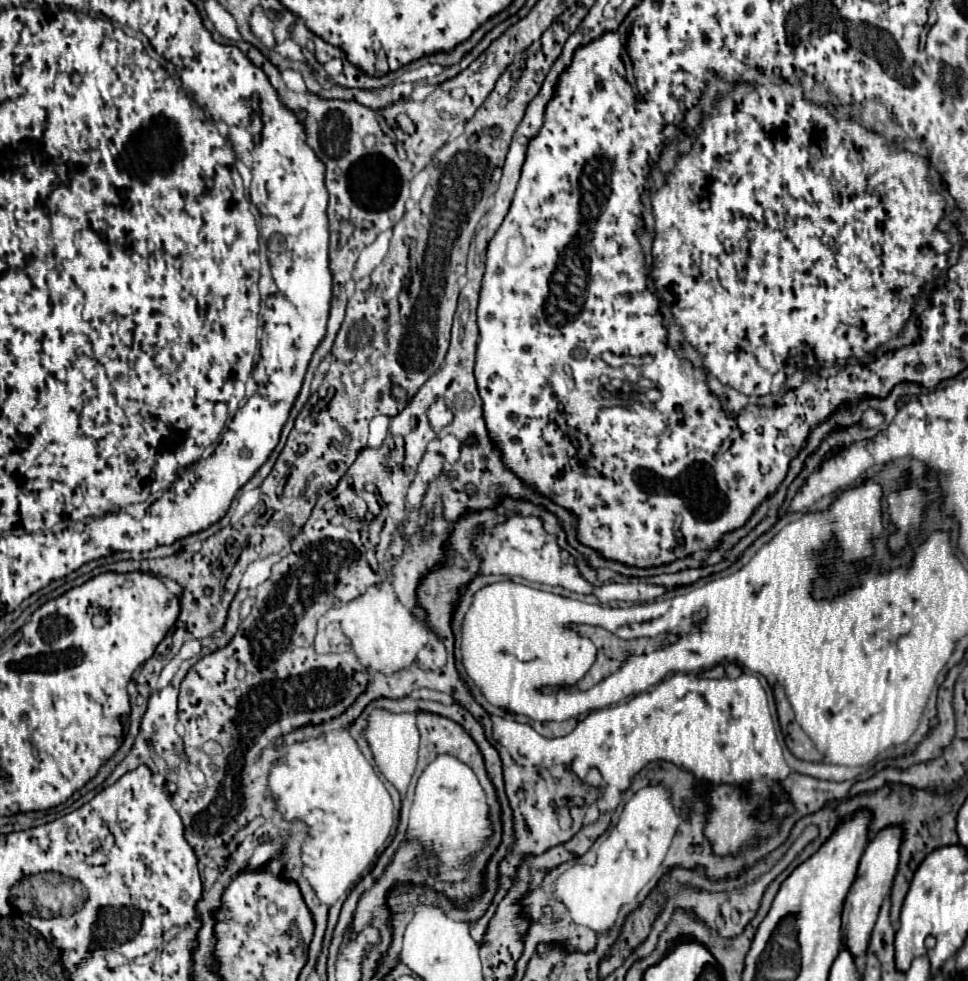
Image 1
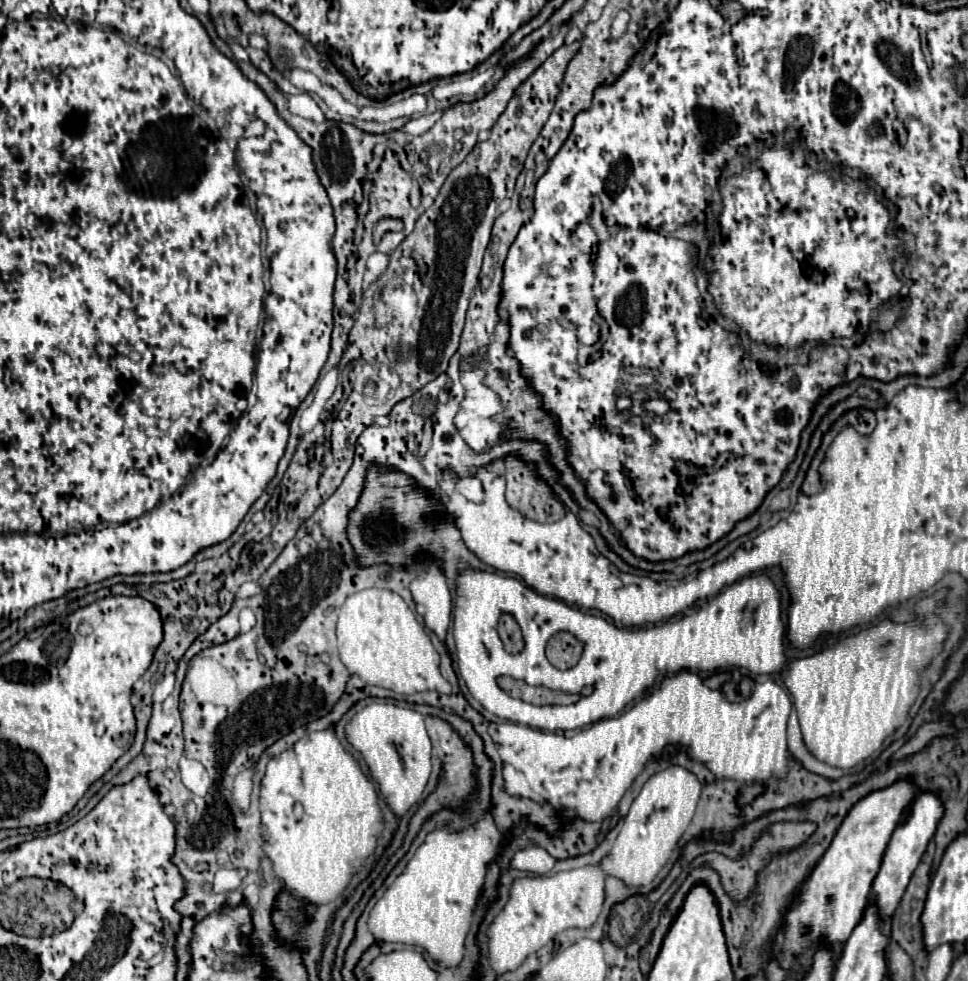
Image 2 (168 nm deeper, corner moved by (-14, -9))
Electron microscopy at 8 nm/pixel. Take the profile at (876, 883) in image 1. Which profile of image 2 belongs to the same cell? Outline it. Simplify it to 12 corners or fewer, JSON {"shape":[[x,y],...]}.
{"shape":[[915,799],[893,831],[871,903],[891,917],[935,833],[943,805]]}

